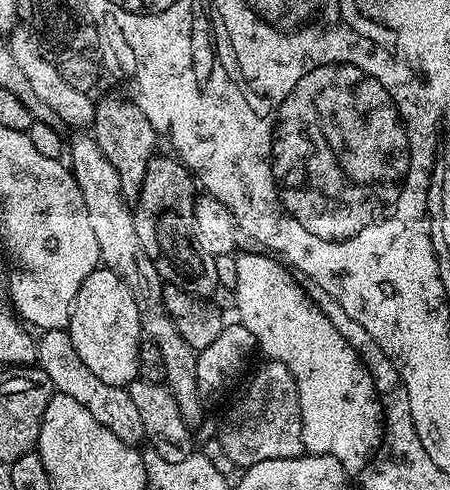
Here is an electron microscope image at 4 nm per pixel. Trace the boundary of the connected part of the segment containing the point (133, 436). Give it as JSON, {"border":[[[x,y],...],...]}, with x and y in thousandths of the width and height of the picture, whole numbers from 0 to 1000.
{"border":[[[102,671],[89,682],[82,698],[82,745],[113,773],[120,796],[140,806],[158,806],[167,822],[184,822],[238,880],[264,888],[273,904],[298,912],[311,910],[324,898],[318,855],[309,855],[309,837],[300,833],[300,822],[291,822],[291,806],[284,792],[267,786],[240,786],[220,773],[220,765],[209,765],[196,753],[193,741],[176,733],[176,716],[158,700],[151,678],[142,671]]]}

